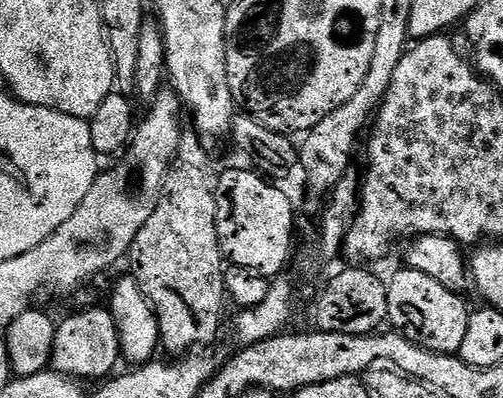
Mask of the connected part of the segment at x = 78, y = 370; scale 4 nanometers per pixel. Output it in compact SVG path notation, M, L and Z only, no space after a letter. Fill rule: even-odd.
M110 309L83 310L80 314L75 314L72 318L67 318L64 322L60 321L56 325L51 366L59 373L80 380L103 377L106 379L116 373L115 365L120 365L120 362L119 333Z

